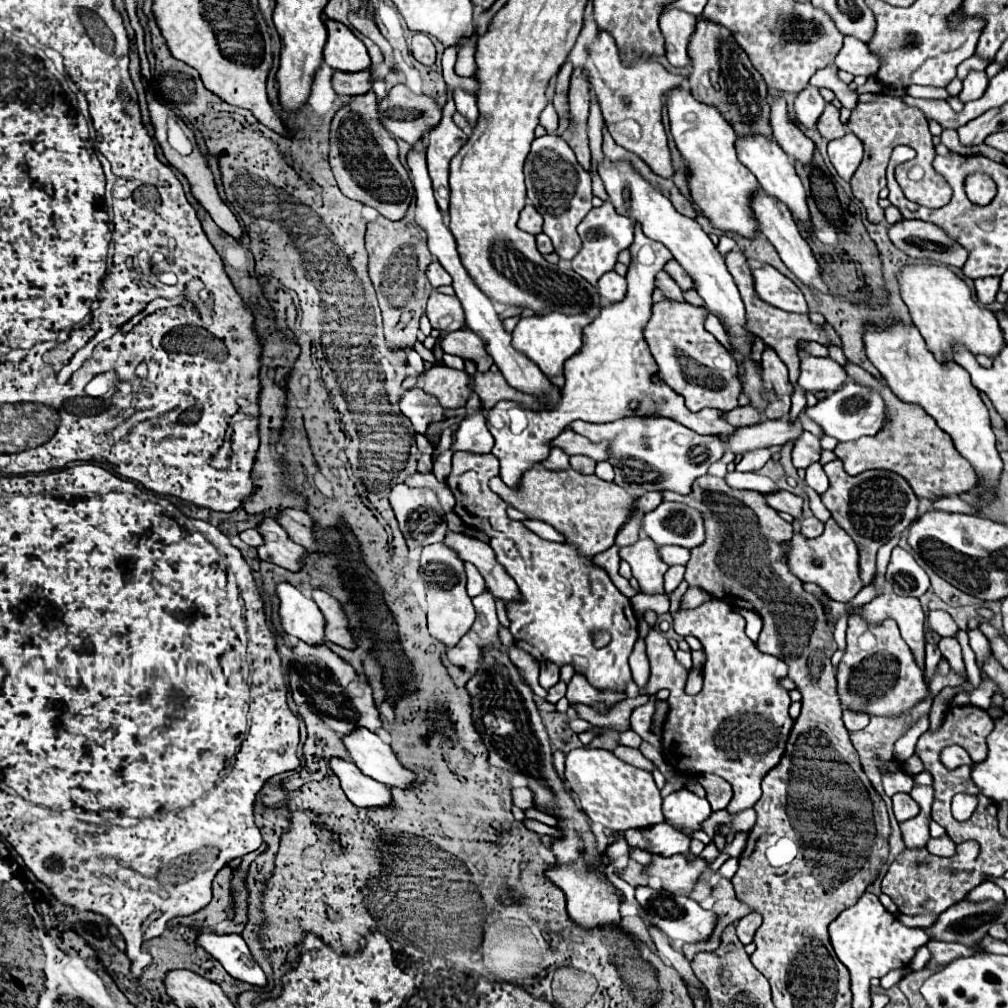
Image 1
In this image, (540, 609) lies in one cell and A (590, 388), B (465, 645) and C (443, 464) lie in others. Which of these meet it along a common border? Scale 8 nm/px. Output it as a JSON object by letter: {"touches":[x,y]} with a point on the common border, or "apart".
{"A":{"touches":[498,461]},"B":"apart","C":{"touches":[450,466]}}

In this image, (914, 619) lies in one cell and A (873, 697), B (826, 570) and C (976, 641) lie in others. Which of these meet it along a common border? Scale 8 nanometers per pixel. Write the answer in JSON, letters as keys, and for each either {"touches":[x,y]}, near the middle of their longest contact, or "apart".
{"A":{"touches":[899,633]},"B":{"touches":[836,600]},"C":"apart"}

